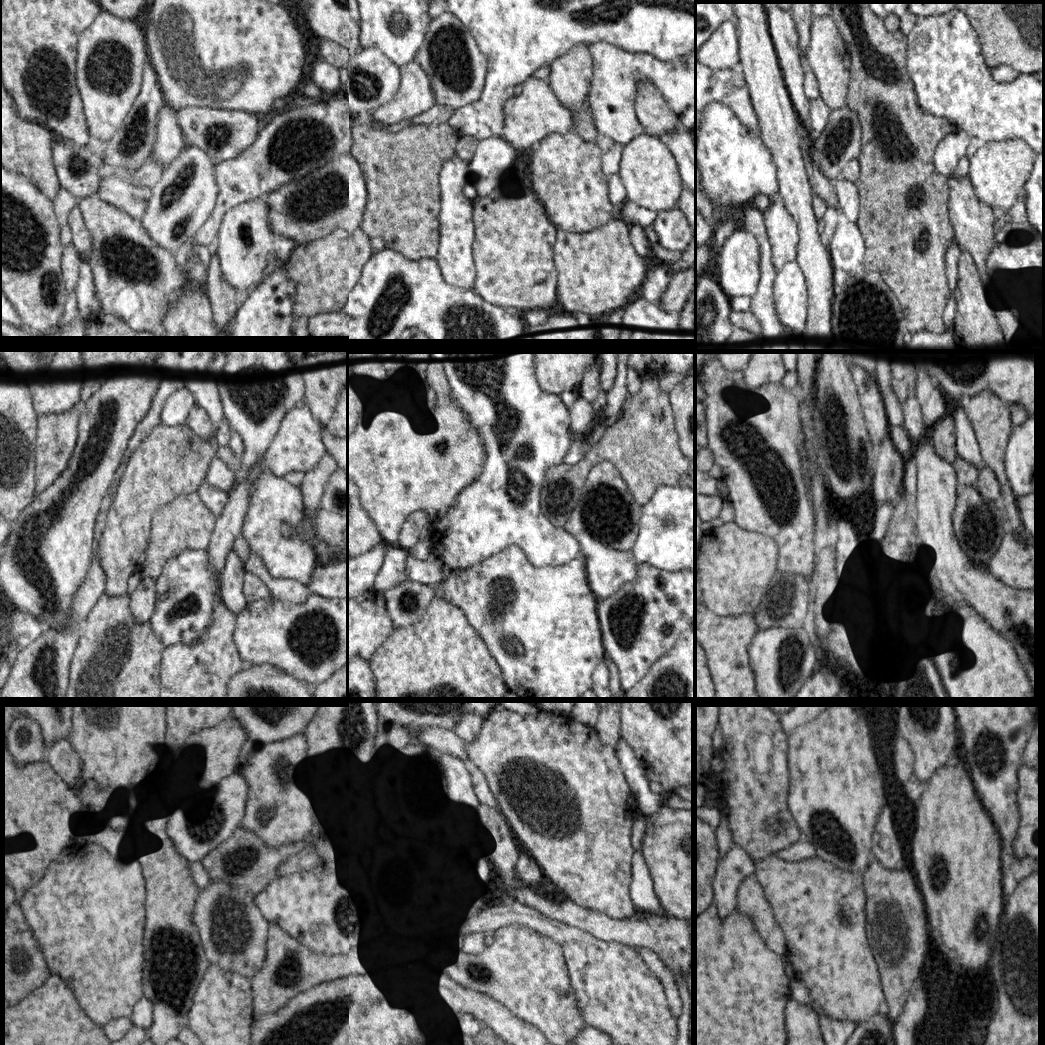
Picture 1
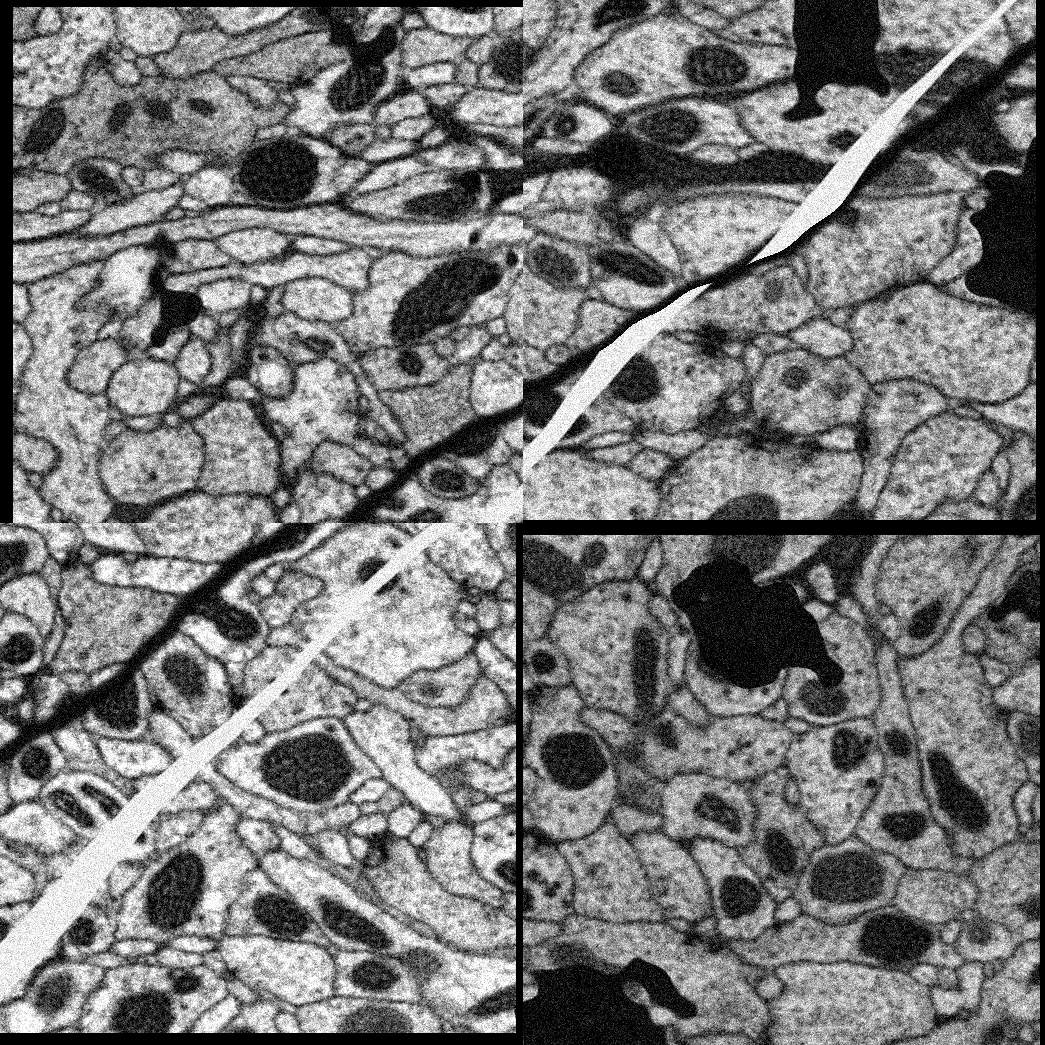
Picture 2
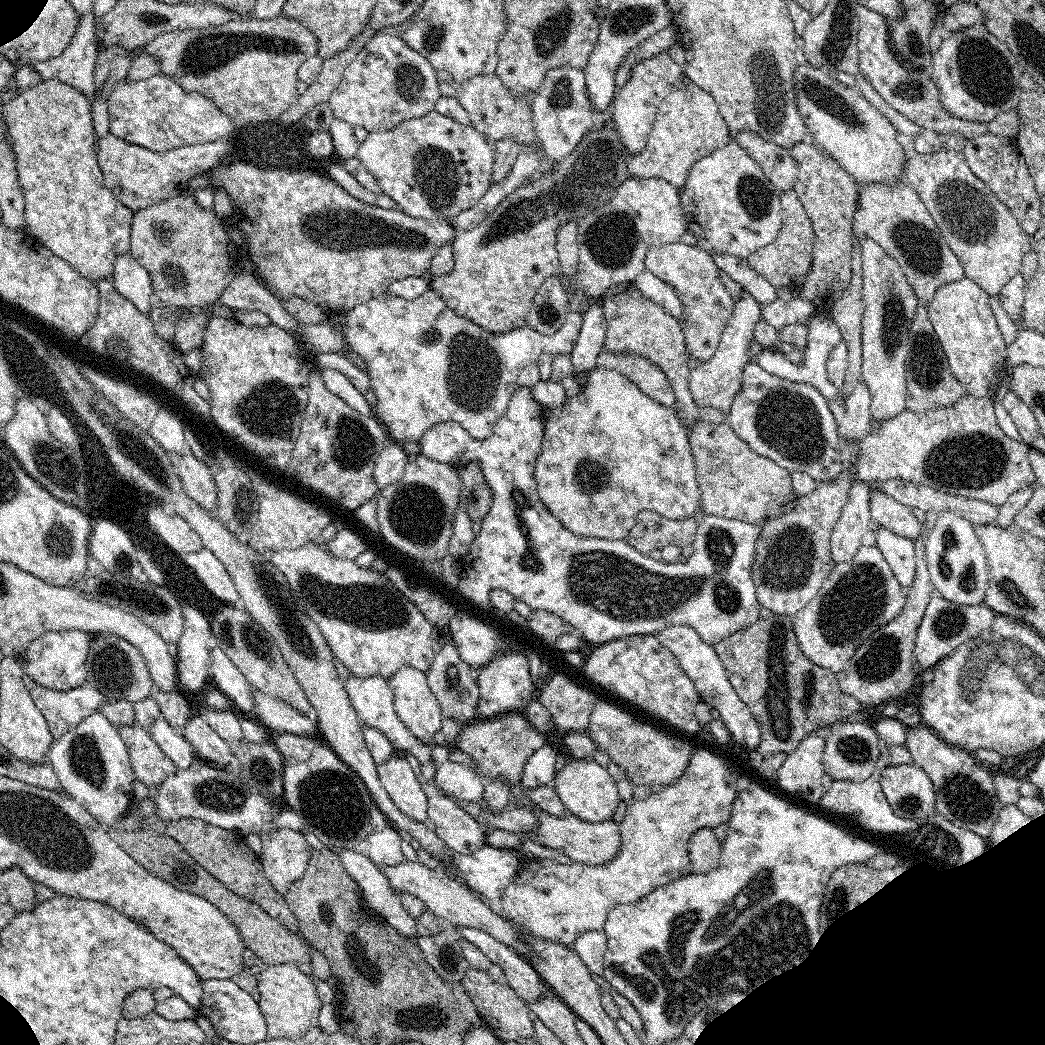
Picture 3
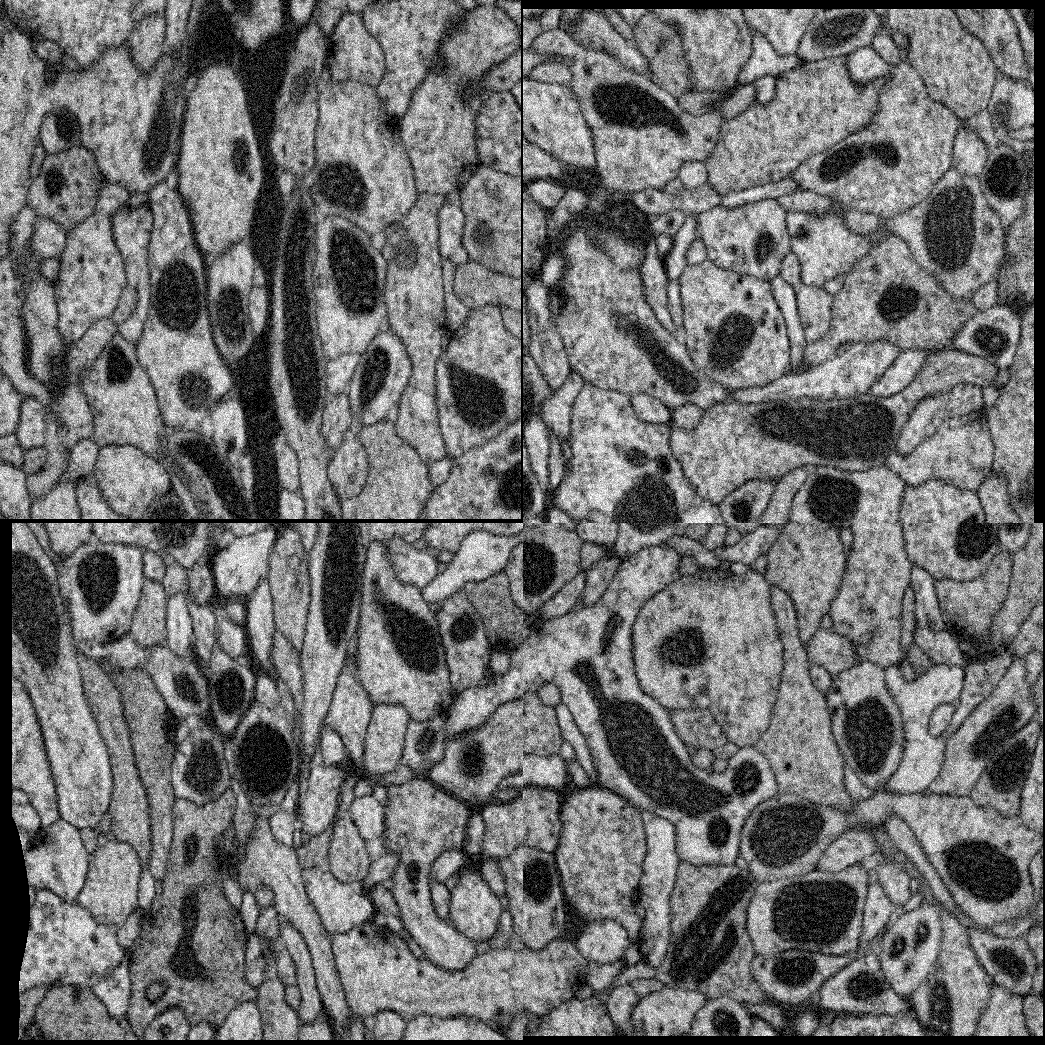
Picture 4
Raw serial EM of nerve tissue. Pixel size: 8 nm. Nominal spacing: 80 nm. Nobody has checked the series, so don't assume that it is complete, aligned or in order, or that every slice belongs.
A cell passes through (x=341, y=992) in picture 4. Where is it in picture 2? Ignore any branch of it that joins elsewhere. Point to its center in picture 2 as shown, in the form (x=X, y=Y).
(x=147, y=207)

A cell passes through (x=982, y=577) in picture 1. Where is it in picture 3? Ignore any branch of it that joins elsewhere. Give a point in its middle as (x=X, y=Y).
(x=17, y=609)

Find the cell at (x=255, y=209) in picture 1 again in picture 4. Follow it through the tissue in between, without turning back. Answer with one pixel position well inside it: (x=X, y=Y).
(x=878, y=907)

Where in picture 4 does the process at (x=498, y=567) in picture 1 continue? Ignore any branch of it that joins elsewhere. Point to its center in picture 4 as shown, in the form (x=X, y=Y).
(x=620, y=474)

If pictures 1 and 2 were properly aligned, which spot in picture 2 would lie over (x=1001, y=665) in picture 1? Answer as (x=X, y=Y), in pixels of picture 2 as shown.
(x=632, y=39)

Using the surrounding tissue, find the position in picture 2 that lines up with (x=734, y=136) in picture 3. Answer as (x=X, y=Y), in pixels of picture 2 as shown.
(x=575, y=917)

